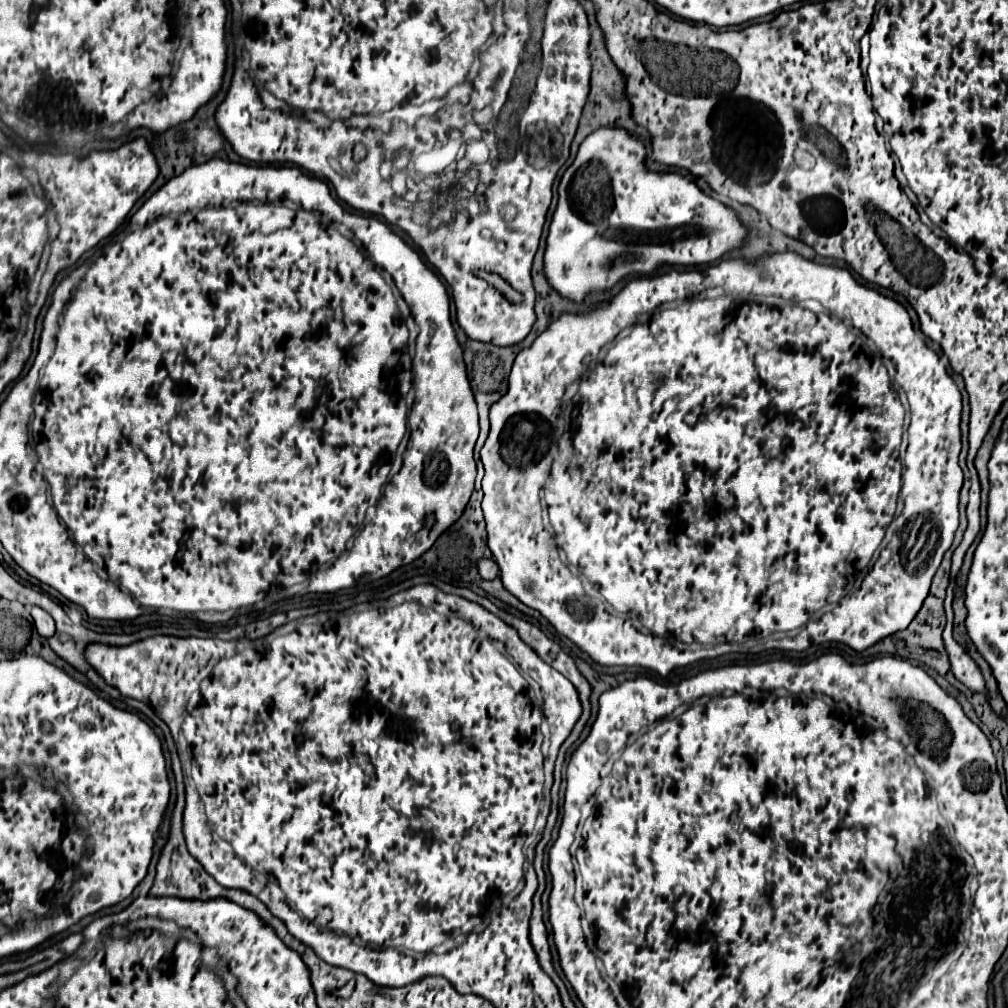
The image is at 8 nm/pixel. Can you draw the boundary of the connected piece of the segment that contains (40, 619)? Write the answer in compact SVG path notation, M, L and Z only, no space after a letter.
M32 607L30 613L34 617L34 625L36 625L38 633L44 638L52 637L52 633L55 633L56 630L54 619L40 607Z

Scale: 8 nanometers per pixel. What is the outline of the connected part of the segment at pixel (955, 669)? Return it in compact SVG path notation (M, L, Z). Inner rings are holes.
M954 581L948 585L946 589L946 599L944 599L944 611L946 611L946 627L944 627L944 649L950 657L950 671L952 675L962 683L966 685L970 691L984 691L984 679L980 675L980 669L978 665L974 663L974 659L952 639L952 591L954 591Z

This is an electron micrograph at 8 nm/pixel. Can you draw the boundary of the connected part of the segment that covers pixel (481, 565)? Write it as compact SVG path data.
M480 559L478 561L478 573L482 579L496 579L498 577L498 565L492 559Z

